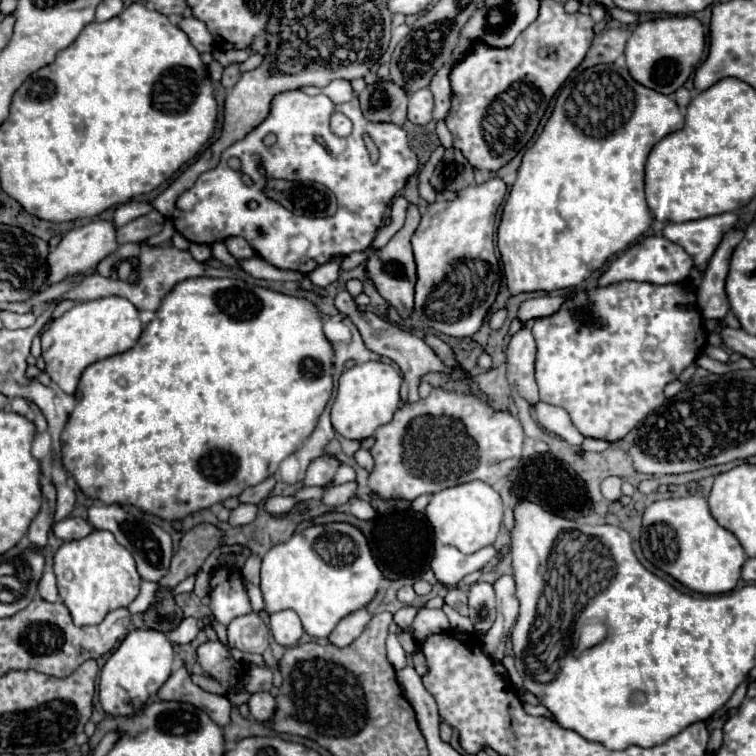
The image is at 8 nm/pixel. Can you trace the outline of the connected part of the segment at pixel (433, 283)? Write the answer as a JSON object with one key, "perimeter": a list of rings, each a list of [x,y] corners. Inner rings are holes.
{"perimeter":[[[490,178],[480,186],[470,186],[452,202],[438,200],[428,206],[420,226],[412,236],[416,260],[414,312],[436,332],[454,338],[472,336],[484,322],[500,288],[500,268],[494,254],[494,222],[496,212],[506,194],[500,178]],[[478,262],[484,266],[478,268]],[[484,270],[484,272],[480,272]]]}

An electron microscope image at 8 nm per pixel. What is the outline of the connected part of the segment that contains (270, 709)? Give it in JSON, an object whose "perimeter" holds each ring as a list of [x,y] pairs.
{"perimeter":[[[258,692],[258,694],[252,694],[252,698],[248,700],[248,706],[250,706],[250,714],[254,720],[266,724],[274,718],[274,712],[276,712],[276,700],[268,694],[268,692]]]}

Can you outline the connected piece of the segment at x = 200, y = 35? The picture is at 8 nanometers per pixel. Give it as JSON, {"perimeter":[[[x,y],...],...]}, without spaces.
{"perimeter":[[[194,16],[182,18],[180,24],[178,24],[178,28],[180,28],[182,32],[186,32],[186,36],[188,36],[190,42],[192,42],[192,46],[194,46],[200,54],[214,50],[214,46],[212,46],[214,40],[212,40],[210,32],[206,30],[206,26],[204,26],[198,18],[194,18]]]}

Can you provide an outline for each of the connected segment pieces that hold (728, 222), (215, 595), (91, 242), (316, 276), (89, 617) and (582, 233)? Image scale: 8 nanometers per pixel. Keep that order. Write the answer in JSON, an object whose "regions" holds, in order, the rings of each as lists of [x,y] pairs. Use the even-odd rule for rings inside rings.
{"regions":[[[[728,212],[728,214],[708,216],[702,220],[692,220],[682,224],[666,224],[662,234],[670,242],[680,244],[692,256],[694,264],[700,270],[704,270],[716,246],[720,244],[724,232],[728,232],[736,224],[738,224],[738,216]]],[[[220,566],[212,572],[210,610],[214,614],[214,620],[224,626],[234,620],[234,616],[244,616],[246,612],[252,612],[240,570]]],[[[96,220],[90,222],[82,228],[74,228],[68,234],[62,236],[60,244],[56,248],[50,250],[46,264],[48,264],[48,278],[46,278],[46,286],[52,286],[56,282],[62,282],[66,276],[70,274],[80,274],[80,272],[88,272],[92,270],[100,260],[104,260],[106,256],[114,254],[118,250],[116,244],[116,228],[112,226],[112,222],[104,222],[104,220]]],[[[338,258],[338,260],[332,260],[330,264],[322,264],[322,266],[318,266],[314,272],[310,272],[308,278],[310,278],[316,286],[326,288],[328,284],[336,282],[336,278],[338,278],[338,272],[340,272],[338,264],[340,264],[340,258]]],[[[94,530],[82,540],[64,542],[54,554],[54,574],[58,578],[60,600],[70,610],[76,626],[100,624],[108,612],[128,606],[138,596],[142,582],[130,552],[106,530]]],[[[596,64],[596,66],[586,68],[584,72],[576,74],[574,78],[566,80],[566,84],[560,88],[558,96],[556,96],[554,112],[548,118],[542,134],[538,136],[534,146],[526,150],[526,154],[522,158],[522,164],[518,168],[518,178],[516,178],[512,190],[508,194],[508,200],[502,208],[502,218],[500,218],[500,226],[498,226],[498,250],[500,250],[500,256],[502,256],[506,284],[508,284],[510,294],[516,296],[516,294],[522,294],[522,292],[540,292],[540,290],[542,292],[552,292],[552,290],[562,290],[562,288],[574,288],[580,282],[584,282],[594,270],[602,268],[610,256],[626,250],[628,244],[632,244],[640,234],[644,234],[650,228],[650,210],[648,210],[648,204],[644,200],[646,156],[650,154],[650,150],[656,142],[660,142],[670,132],[680,130],[682,126],[684,126],[684,116],[680,114],[678,104],[670,96],[638,84],[630,76],[628,68],[618,68],[616,64]]]]}

